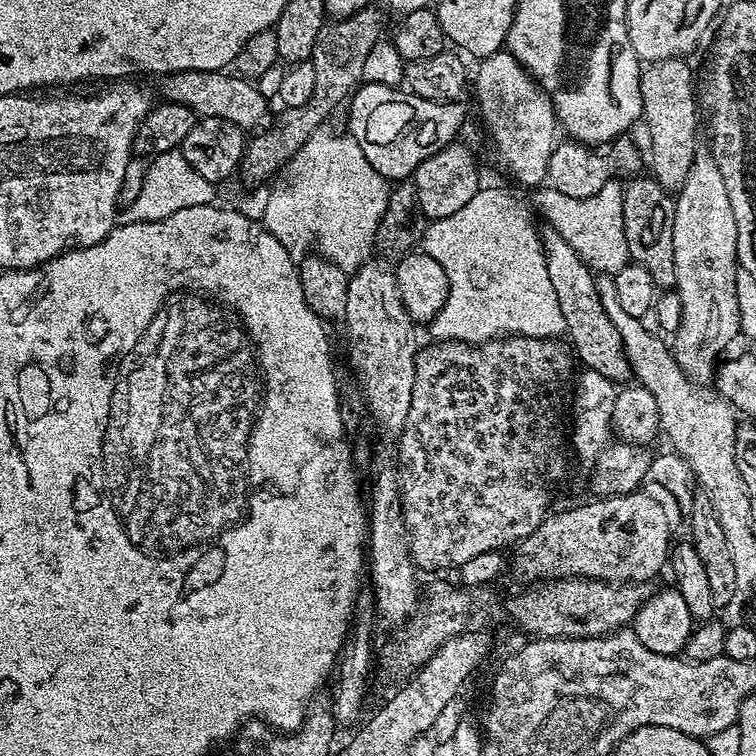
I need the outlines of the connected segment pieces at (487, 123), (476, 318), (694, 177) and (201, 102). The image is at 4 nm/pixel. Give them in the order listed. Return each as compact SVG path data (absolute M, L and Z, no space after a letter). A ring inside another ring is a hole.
M501 50L479 61L479 68L474 78L474 92L478 102L478 112L482 122L490 134L493 144L502 156L507 170L514 174L520 183L536 188L545 183L547 166L551 152L555 148L555 132L558 132L558 121L552 100L544 92L537 81L532 80L511 52Z
M484 186L474 194L474 198L470 198L470 202L466 202L466 206L453 207L429 224L432 225L425 227L422 232L422 252L434 258L449 279L445 305L430 323L433 341L461 340L463 344L484 344L488 340L505 336L529 336L546 340L559 337L565 331L558 296L554 294L553 283L547 274L540 232L537 225L532 225L518 197L500 188Z
M697 151L696 156L693 158L692 165L690 166L690 174L686 178L686 182L683 186L679 188L678 195L674 200L674 207L672 209L672 233L674 234L674 274L676 275L676 287L674 291L676 296L681 300L681 318L674 335L671 337L670 347L672 349L672 356L678 362L680 369L692 379L694 384L704 386L707 385L707 380L709 383L709 381L713 379L718 361L725 355L723 352L731 346L732 339L734 339L735 336L737 338L741 335L738 296L735 294L735 274L738 267L736 258L738 232L734 226L734 214L730 211L730 198L726 198L726 186L722 183L722 174L718 174L718 166L712 158L711 151Z
M231 71L170 72L161 80L164 80L160 84L160 92L164 95L161 97L170 104L190 106L197 117L222 118L245 130L259 129L265 123L264 115L270 108L269 101L264 99L253 81L245 80Z

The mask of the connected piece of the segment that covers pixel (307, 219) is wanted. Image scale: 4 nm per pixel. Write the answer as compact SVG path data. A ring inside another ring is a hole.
M327 130L310 134L308 141L294 153L287 165L288 181L269 194L264 204L262 227L274 234L274 238L278 238L293 257L303 257L313 244L316 247L313 249L318 250L324 259L336 264L343 272L352 274L369 259L368 251L373 251L378 222L386 210L390 184L382 174L378 174L378 170L374 170L374 166L370 166L370 162L366 162L366 154L362 154L362 146L358 146L356 139L351 134L343 135L335 136Z

